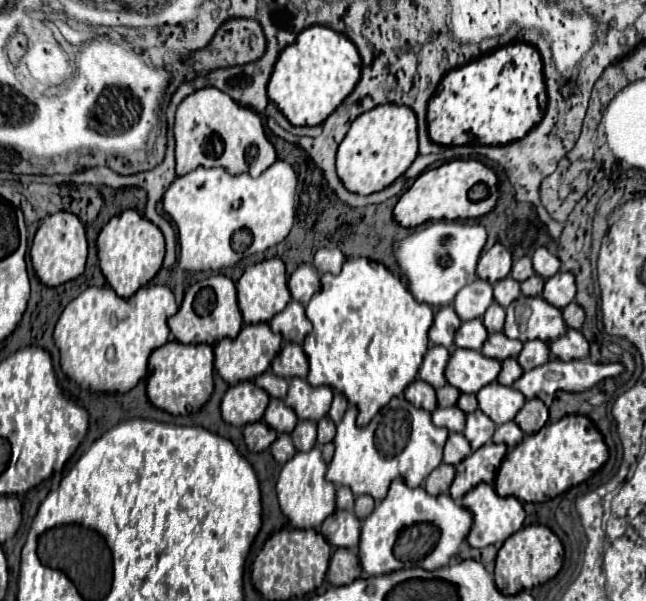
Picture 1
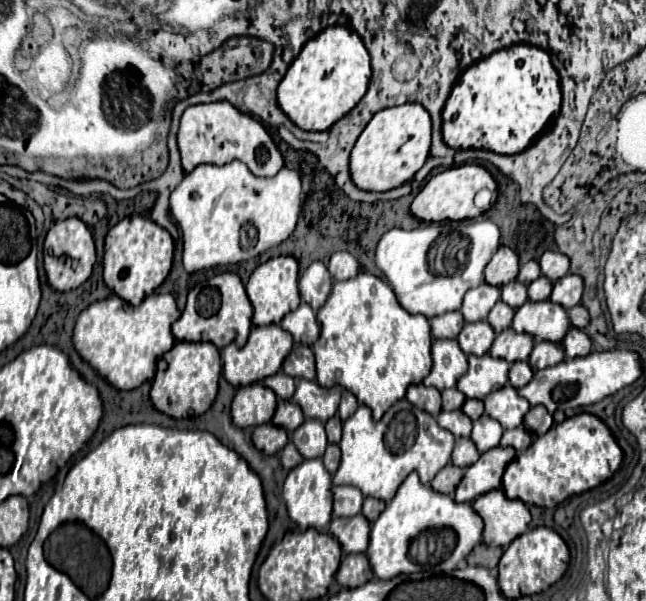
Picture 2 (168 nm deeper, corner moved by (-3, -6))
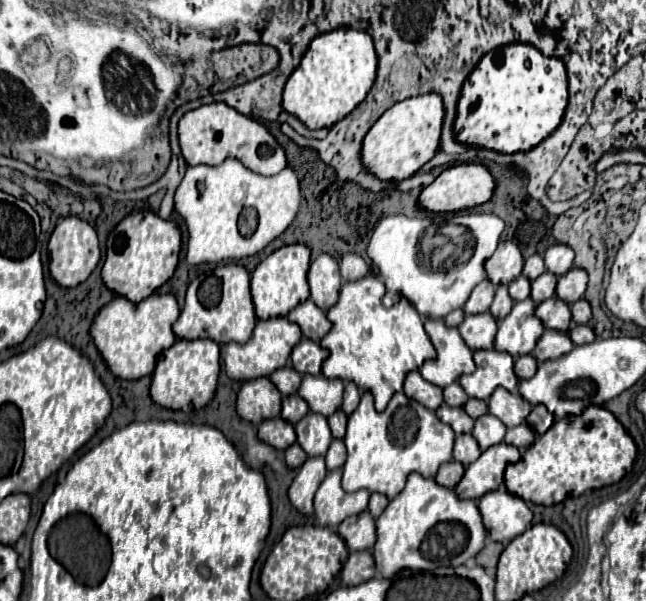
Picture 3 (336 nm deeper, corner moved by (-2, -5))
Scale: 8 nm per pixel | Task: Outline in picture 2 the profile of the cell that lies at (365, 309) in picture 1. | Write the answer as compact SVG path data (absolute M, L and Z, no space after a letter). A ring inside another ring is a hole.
M360 271L354 279L336 281L332 293L322 309L318 309L318 321L322 325L320 339L312 345L316 355L316 381L322 387L340 385L356 395L356 399L372 409L374 421L378 421L390 405L400 401L406 395L408 385L422 383L422 379L430 373L432 357L430 357L430 323L424 315L410 315L402 309L394 297L394 291L380 277Z

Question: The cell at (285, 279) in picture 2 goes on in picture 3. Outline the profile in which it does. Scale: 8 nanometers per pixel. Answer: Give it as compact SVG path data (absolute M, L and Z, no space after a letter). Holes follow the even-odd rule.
M291 244L275 250L269 254L251 274L251 294L255 304L255 314L259 320L275 318L275 316L287 316L289 310L293 310L297 304L305 302L309 298L309 286L307 286L307 270L309 270L309 248L303 244Z

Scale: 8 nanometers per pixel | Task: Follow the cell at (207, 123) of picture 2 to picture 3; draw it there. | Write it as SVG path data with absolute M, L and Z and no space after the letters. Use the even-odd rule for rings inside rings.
M221 102L205 104L183 114L183 118L179 120L179 146L189 166L215 166L221 164L225 158L237 158L249 170L263 176L279 174L287 166L283 148L277 144L277 140L267 132L263 124Z

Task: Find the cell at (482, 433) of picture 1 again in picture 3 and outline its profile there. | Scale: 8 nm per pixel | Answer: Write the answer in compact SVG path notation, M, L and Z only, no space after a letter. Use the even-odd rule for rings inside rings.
M485 414L485 416L479 416L475 420L473 436L479 442L479 448L485 452L489 446L495 446L495 444L499 444L503 440L505 430L507 428L499 418L495 418L493 414Z

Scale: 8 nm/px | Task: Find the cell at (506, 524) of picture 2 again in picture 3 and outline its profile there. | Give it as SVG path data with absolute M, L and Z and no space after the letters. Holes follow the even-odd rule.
M503 488L487 492L479 500L479 512L489 538L501 542L503 546L523 534L531 526L533 518L533 512L527 508L527 504Z

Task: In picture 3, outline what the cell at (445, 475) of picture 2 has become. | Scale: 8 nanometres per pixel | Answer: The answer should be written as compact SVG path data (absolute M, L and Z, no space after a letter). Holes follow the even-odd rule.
M449 460L449 462L445 462L445 464L439 468L435 480L437 480L437 484L453 490L453 488L457 486L457 482L463 478L463 472L465 472L463 464L459 464L459 462L455 462L455 460Z

